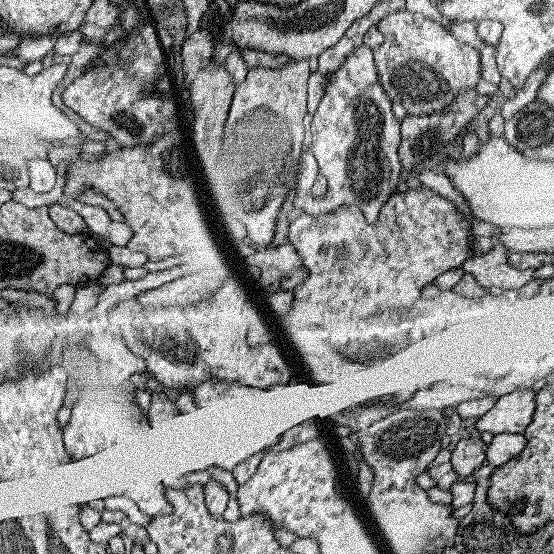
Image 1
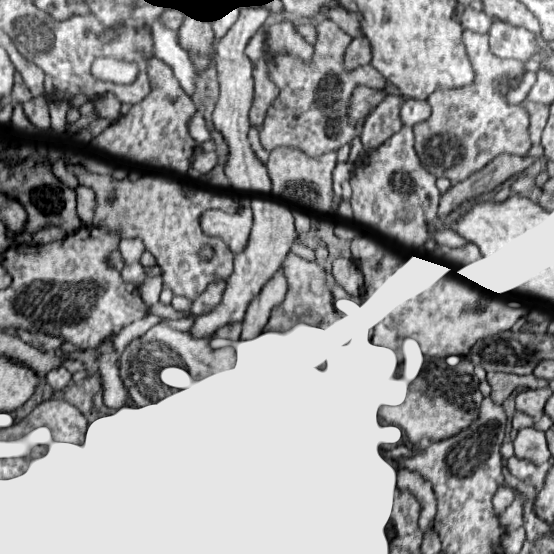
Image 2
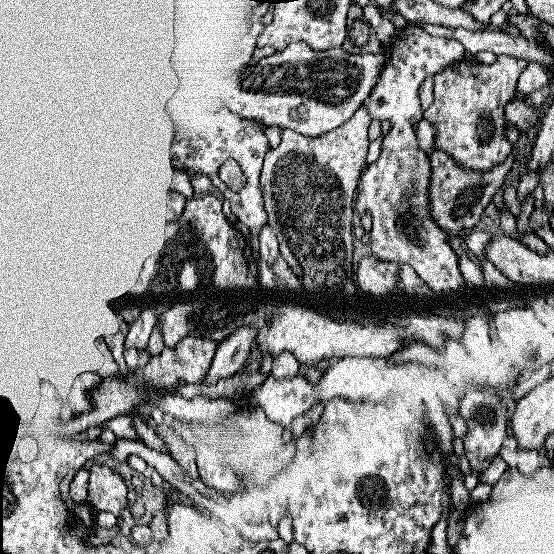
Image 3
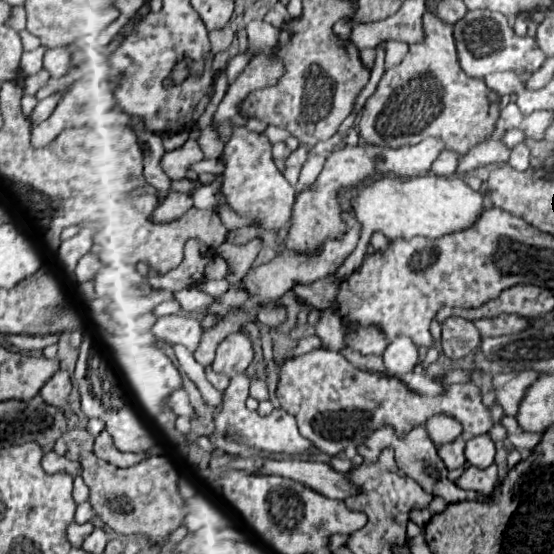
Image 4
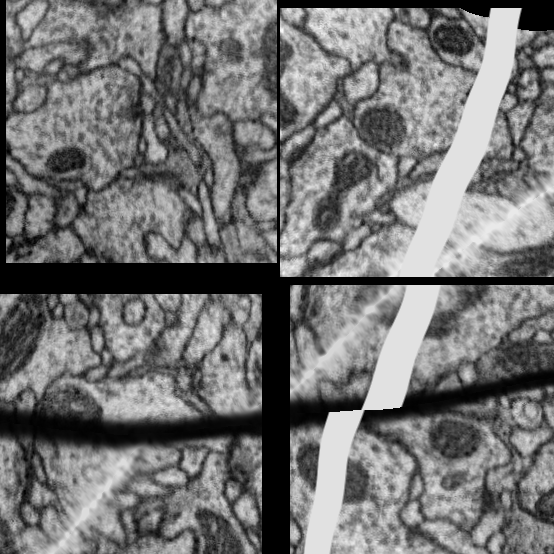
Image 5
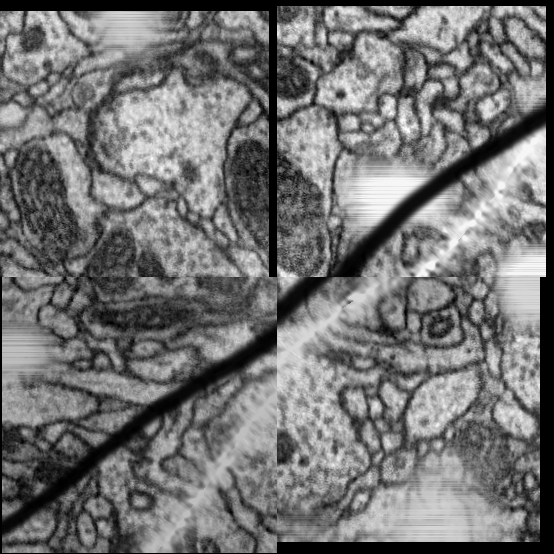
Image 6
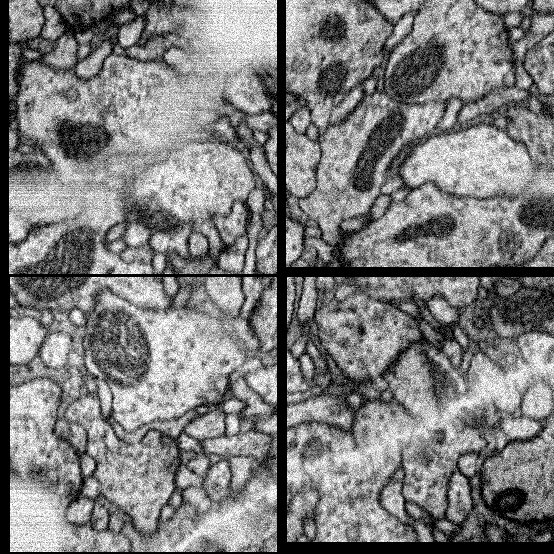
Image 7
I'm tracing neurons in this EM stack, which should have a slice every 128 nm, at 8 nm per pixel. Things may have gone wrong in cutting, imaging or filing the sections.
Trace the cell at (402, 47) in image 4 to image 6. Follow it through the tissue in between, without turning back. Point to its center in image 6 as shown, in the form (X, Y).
(387, 104)

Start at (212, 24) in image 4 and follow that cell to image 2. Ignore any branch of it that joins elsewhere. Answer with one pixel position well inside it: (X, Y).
(274, 229)

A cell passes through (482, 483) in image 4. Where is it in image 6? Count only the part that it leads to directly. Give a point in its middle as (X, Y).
(395, 470)

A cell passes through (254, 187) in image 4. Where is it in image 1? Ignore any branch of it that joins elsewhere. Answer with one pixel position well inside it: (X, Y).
(308, 176)

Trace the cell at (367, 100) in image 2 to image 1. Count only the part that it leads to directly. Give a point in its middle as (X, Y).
(321, 20)

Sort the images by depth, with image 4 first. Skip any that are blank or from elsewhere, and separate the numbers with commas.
4, 7, 5, 2, 1, 3, 6

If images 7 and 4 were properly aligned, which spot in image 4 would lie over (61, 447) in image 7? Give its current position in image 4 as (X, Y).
(51, 479)

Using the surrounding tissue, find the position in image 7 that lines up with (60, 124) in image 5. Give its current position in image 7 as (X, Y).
(106, 100)

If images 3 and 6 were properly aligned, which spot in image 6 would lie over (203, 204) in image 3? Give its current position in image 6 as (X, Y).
(157, 196)

